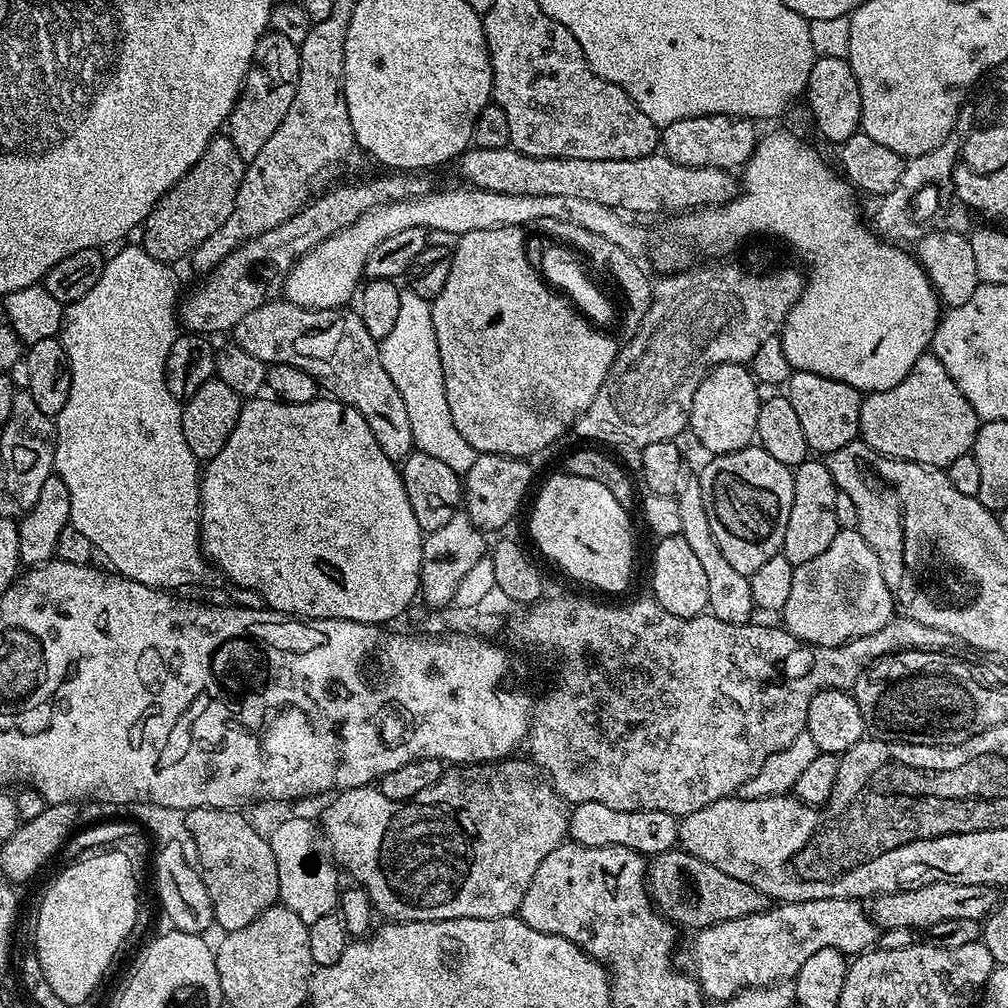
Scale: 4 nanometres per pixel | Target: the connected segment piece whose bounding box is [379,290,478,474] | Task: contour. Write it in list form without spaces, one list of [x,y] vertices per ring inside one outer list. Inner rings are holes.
[[[411,290],[401,291],[398,319],[390,334],[386,334],[379,345],[382,366],[386,366],[386,374],[390,374],[394,386],[398,386],[398,394],[402,394],[402,402],[406,402],[415,451],[438,458],[455,472],[468,472],[478,454],[474,446],[470,446],[470,442],[458,434],[458,426],[454,426],[454,418],[450,418],[450,402],[446,402],[446,386],[442,378],[442,362],[438,358],[438,338],[434,334],[431,303]]]

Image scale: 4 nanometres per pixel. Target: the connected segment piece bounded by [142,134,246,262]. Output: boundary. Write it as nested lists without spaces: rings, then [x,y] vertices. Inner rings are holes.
[[[226,134],[214,137],[192,169],[144,217],[142,247],[146,254],[165,262],[191,257],[199,244],[206,242],[206,238],[230,218],[245,167],[246,162],[242,154],[234,150],[230,137]]]

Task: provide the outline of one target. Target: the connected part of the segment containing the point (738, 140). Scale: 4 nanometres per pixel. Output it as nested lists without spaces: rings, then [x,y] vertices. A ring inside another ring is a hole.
[[[695,116],[663,125],[658,132],[658,144],[663,155],[669,156],[678,166],[695,168],[743,169],[756,148],[757,125],[742,116]]]

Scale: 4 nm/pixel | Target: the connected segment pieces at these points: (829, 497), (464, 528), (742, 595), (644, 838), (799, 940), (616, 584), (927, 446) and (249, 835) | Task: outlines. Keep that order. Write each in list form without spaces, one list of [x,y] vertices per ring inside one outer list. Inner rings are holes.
[[[809,458],[796,465],[792,477],[794,502],[790,506],[790,518],[786,518],[782,554],[795,566],[810,562],[810,558],[818,558],[818,554],[822,554],[822,550],[834,542],[838,531],[834,518],[834,498],[838,489],[827,463],[820,458]]]
[[[460,510],[446,526],[438,526],[438,530],[427,533],[422,546],[422,566],[420,567],[420,591],[423,603],[429,609],[444,608],[451,605],[458,592],[462,578],[466,577],[478,560],[486,554],[484,548],[485,533],[470,522],[468,513]]]
[[[692,482],[684,489],[682,487],[675,493],[678,502],[678,514],[682,518],[680,535],[686,538],[690,550],[694,550],[702,571],[706,573],[706,598],[708,599],[707,611],[714,618],[731,624],[747,624],[753,619],[752,612],[756,608],[754,598],[750,594],[748,577],[742,575],[722,554],[718,542],[714,538],[714,530],[710,530],[710,518],[706,518],[706,502],[702,502],[702,490],[699,483]]]
[[[582,802],[575,805],[568,814],[568,836],[571,843],[587,848],[598,846],[626,846],[635,852],[641,852],[645,858],[651,858],[663,852],[673,851],[677,847],[677,817],[650,810],[649,812],[627,812],[610,810],[602,802]]]
[[[807,900],[786,904],[777,903],[762,912],[755,912],[746,918],[734,918],[730,922],[715,924],[709,928],[699,929],[692,940],[691,975],[700,986],[709,1001],[728,1000],[743,988],[759,988],[770,984],[791,981],[802,970],[806,958],[823,948],[833,948],[843,952],[849,958],[855,958],[861,952],[869,951],[877,943],[878,925],[866,911],[860,900]]]
[[[563,470],[557,471],[557,476],[552,476],[540,488],[540,493],[536,496],[536,501],[532,504],[532,517],[528,520],[528,528],[532,531],[532,540],[540,547],[540,552],[548,560],[553,560],[562,571],[568,576],[573,576],[576,580],[581,580],[584,584],[589,584],[592,588],[601,588],[604,592],[620,592],[632,580],[632,517],[630,512],[624,509],[621,503],[610,494],[606,486],[596,482],[591,478],[580,478],[571,476]]]
[[[931,354],[920,356],[918,362],[914,362],[914,370],[910,370],[910,374],[906,374],[898,386],[881,392],[869,392],[860,402],[860,436],[864,443],[882,456],[893,456],[895,460],[909,460],[941,470],[947,469],[954,458],[971,453],[981,423],[974,406],[966,402],[966,394],[958,390],[954,378],[950,378],[946,372],[946,366]]]
[[[247,815],[232,816],[232,844],[216,844],[216,858],[198,858],[198,871],[200,877],[204,880],[206,890],[210,894],[210,902],[214,906],[214,924],[221,933],[233,932],[234,930],[242,930],[242,926],[250,926],[250,922],[254,922],[254,918],[258,918],[258,914],[262,914],[266,909],[272,907],[280,899],[279,880],[278,880],[278,865],[275,862],[274,853],[269,844],[269,837],[263,832],[260,833],[250,821],[247,820]]]

